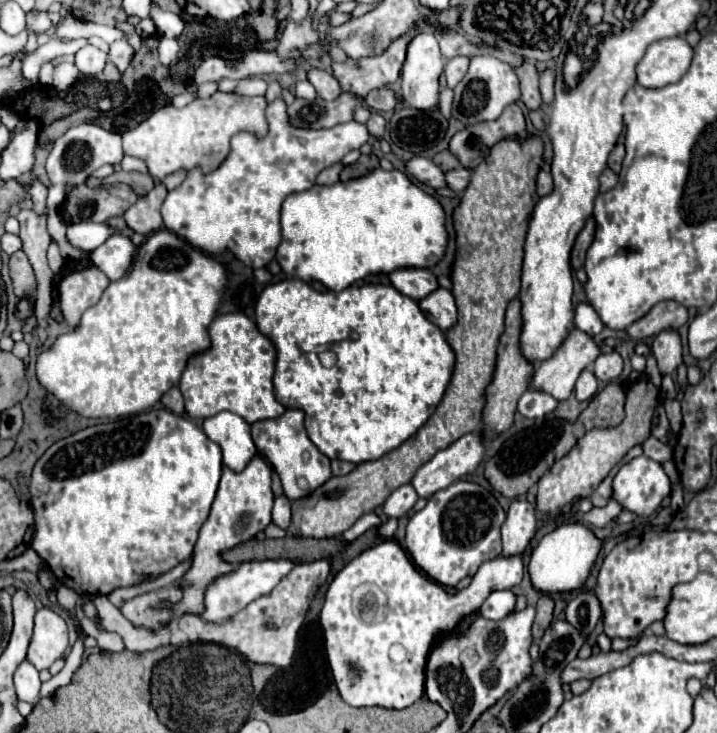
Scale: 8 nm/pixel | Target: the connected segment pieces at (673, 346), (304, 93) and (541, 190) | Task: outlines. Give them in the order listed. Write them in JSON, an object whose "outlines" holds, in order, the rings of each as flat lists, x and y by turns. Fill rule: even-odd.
{"outlines":[[[665,330,653,340,653,356,659,366,659,374,667,376,681,364,681,338,675,330]],[[299,80,299,82,295,84,295,94,297,94,297,98,315,100,315,88,311,86,309,80]],[[541,170,537,176,537,194,539,196,547,196,553,192,553,178,547,170]]]}

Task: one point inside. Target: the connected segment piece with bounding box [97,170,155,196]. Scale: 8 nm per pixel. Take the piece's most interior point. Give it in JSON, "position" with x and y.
{"position":[142,183]}

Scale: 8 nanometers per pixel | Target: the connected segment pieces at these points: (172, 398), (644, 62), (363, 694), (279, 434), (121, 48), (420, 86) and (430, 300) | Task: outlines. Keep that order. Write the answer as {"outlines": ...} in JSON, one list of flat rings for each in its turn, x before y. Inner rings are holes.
{"outlines":[[[171,388,171,390,161,398,161,402,163,402,163,406,169,408,171,412,185,416,185,402,183,402,183,396,181,396,181,390,179,390,179,388]],[[683,36,653,42,637,66,637,82,643,88,663,88,679,82,689,70,693,50]],[[383,540,377,546,361,552,333,578,321,610,327,660,343,700,349,706,383,706,395,710,407,708,413,702,417,702,425,694,425,666,435,638,451,634,461,624,463,618,479,610,487,594,491,594,493,590,505,590,517,586,523,578,523,572,525,568,521,556,515,558,499,556,491,562,485,562,465,590,447,594,441,586,437,586,437,582,429,580,423,572,415,568,413,562,403,552,403,548,393,540,389,542]],[[285,410,279,418,273,420,263,420,251,424,251,434,257,450,269,458,269,462,275,466,285,496,289,500,301,500,309,496,313,490,323,486,331,478,331,466,329,458,319,452,319,448,307,438,305,426,303,426,303,412,301,410],[303,452,309,452,309,460,303,460]],[[117,40,117,42,111,44,109,60,123,72,123,70,129,66,129,62,131,62,133,52,135,52,135,50,131,48,131,44,129,44,127,40]],[[429,32,417,34,407,48,407,60,401,70,403,100,417,110,437,110,439,76,443,68,445,64,439,52,437,38]],[[439,288,435,290,435,294,429,294,427,298,419,300,419,308,443,332,447,332,457,324,457,304,453,294,445,288]]]}

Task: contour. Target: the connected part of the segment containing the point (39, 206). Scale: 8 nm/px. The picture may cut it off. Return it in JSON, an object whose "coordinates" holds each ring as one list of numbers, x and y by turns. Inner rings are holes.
{"coordinates":[[35,180,35,182,31,182,31,186,29,186,29,192,31,192,31,200,33,200,33,212,35,214,45,214,45,198,47,198,47,188,39,182,39,180]]}

